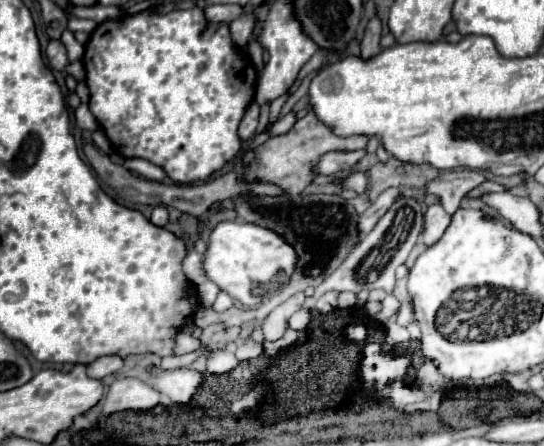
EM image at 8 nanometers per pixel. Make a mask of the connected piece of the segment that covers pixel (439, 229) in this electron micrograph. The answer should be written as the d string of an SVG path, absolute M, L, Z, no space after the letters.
M440 203L430 205L424 213L424 231L422 231L422 241L426 245L434 245L450 225L450 215L442 209Z

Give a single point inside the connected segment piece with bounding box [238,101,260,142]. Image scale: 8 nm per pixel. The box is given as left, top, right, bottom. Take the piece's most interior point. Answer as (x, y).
(246, 129)

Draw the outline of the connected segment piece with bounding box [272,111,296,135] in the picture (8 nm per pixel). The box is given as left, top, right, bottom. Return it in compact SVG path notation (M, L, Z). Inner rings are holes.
M294 111L286 113L280 121L274 123L274 127L272 127L272 135L282 135L282 133L286 133L286 131L294 125L294 121L296 121L296 113L294 113Z

